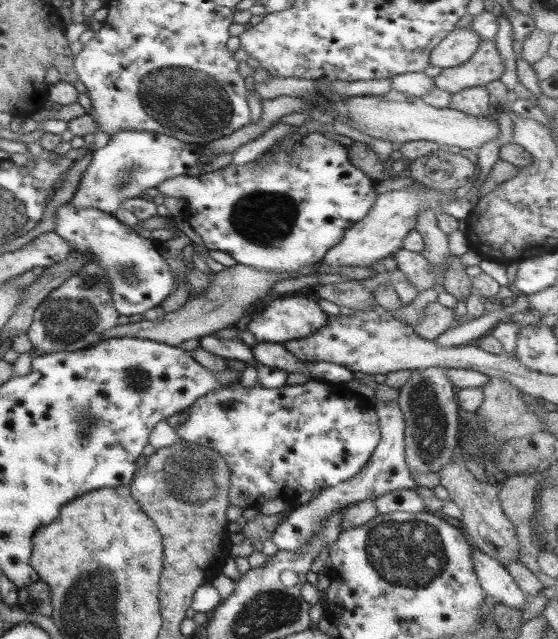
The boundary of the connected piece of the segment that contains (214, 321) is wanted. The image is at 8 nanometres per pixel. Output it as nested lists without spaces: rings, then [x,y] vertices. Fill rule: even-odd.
[[[235,263],[235,266],[226,267],[224,270],[213,273],[212,282],[207,284],[205,292],[189,295],[187,302],[176,311],[164,313],[162,318],[154,320],[143,319],[137,324],[115,325],[115,328],[103,331],[102,334],[105,339],[111,338],[111,336],[133,336],[133,338],[157,341],[161,344],[177,347],[184,340],[198,339],[201,336],[211,335],[221,328],[234,326],[243,316],[243,312],[247,310],[249,304],[253,304],[257,298],[264,296],[277,280],[295,278],[299,274],[307,275],[313,272],[315,270],[311,264],[301,266],[297,272],[291,272],[287,276],[287,274],[255,270],[255,268]]]

